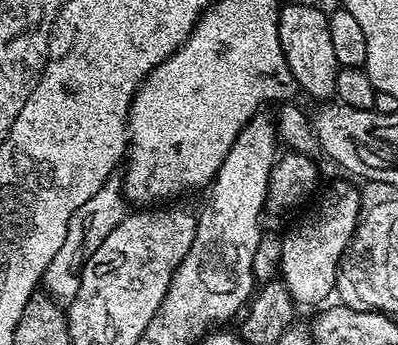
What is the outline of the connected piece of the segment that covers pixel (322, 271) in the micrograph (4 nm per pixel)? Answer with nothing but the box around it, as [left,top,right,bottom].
[280,180,361,305]

